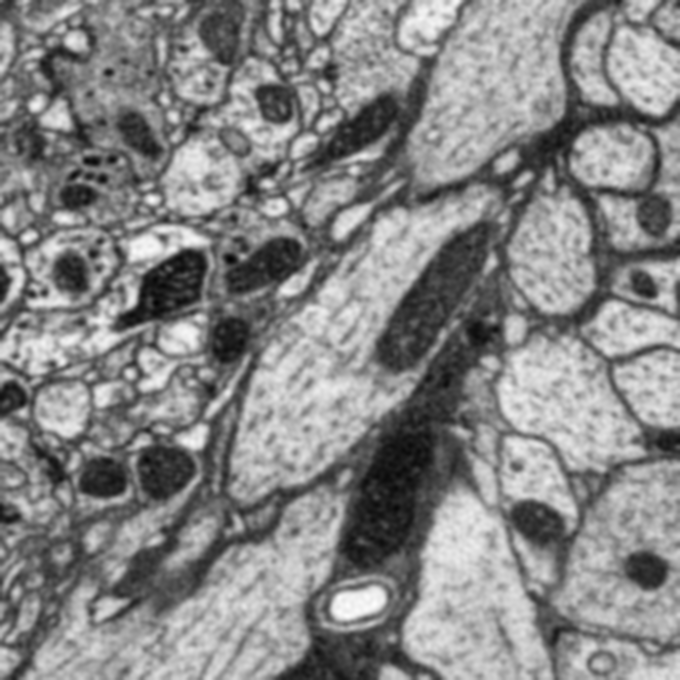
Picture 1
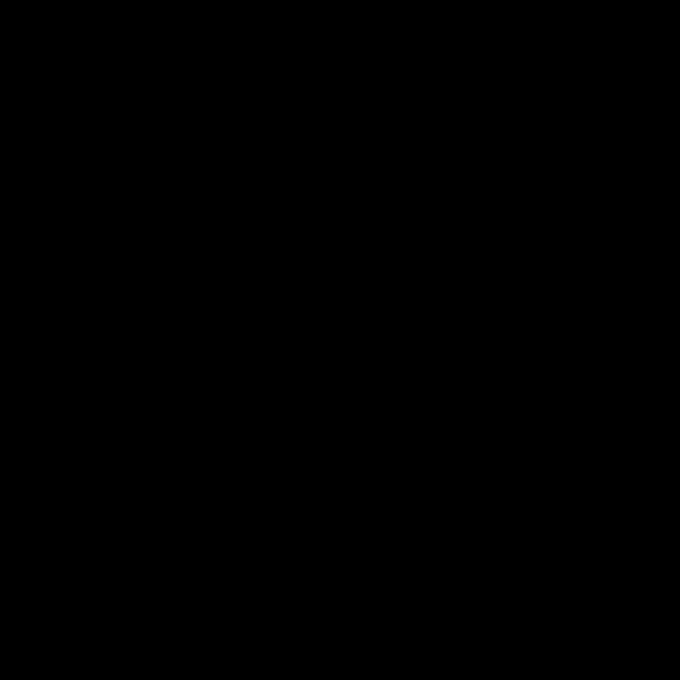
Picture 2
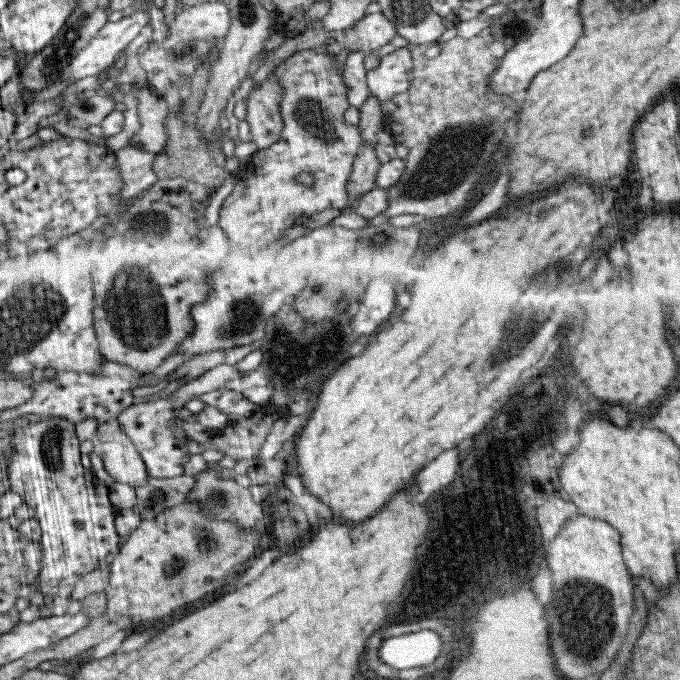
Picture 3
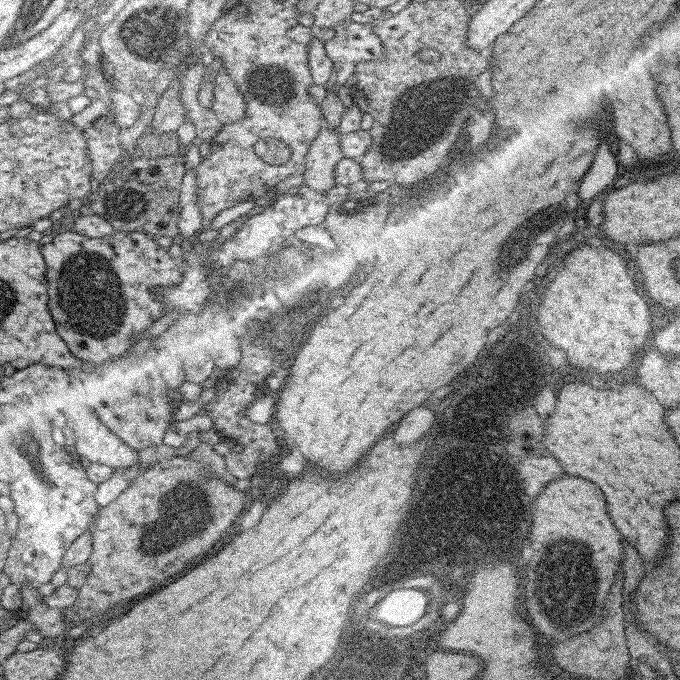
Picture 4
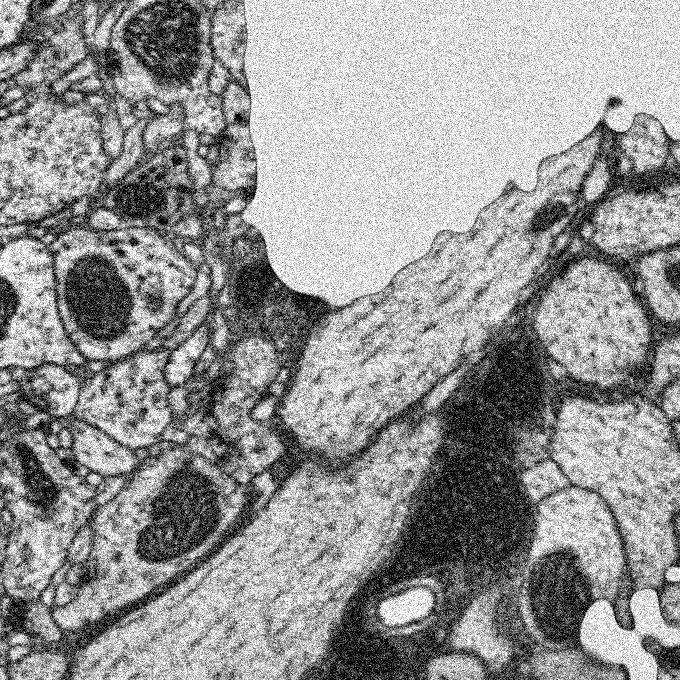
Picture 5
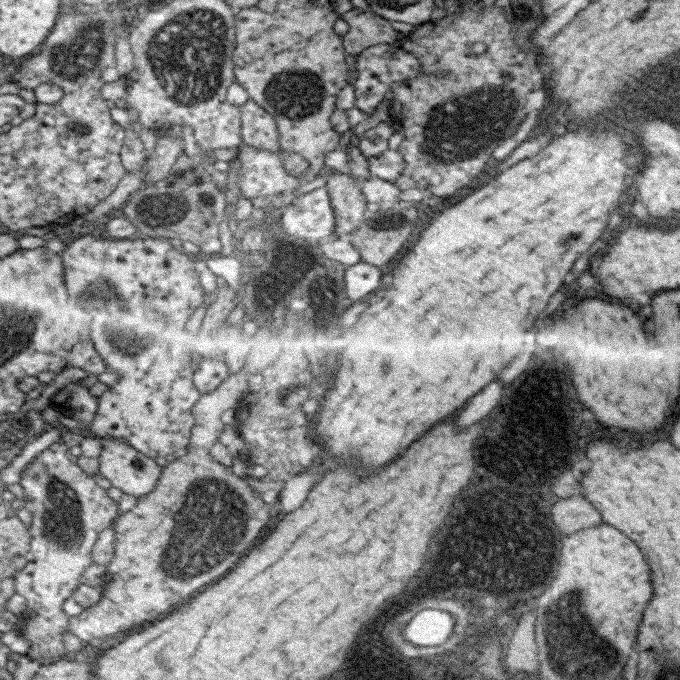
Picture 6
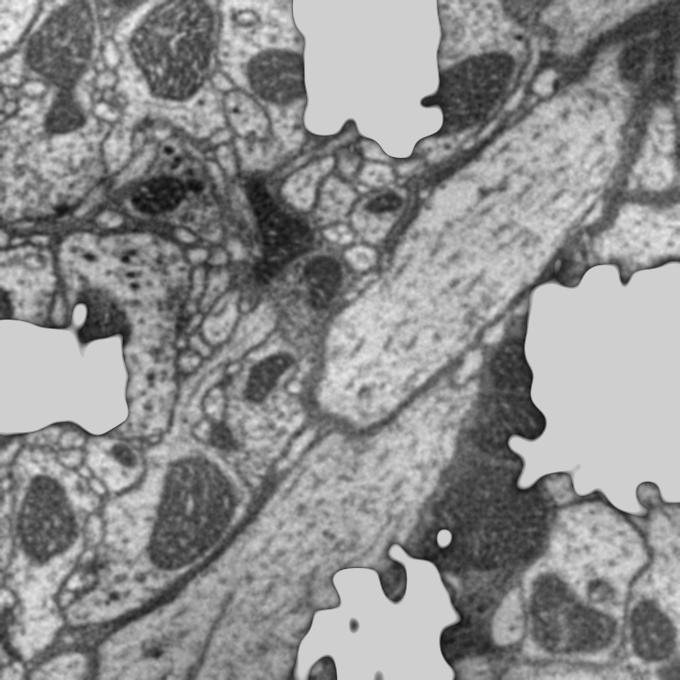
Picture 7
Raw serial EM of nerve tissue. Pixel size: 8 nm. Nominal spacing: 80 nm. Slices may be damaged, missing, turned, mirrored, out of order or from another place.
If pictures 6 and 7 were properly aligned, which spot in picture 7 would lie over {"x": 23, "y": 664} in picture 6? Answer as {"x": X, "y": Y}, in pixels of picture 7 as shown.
{"x": 11, "y": 657}

